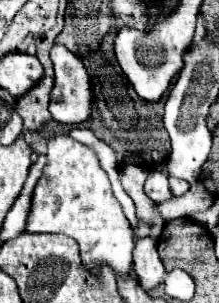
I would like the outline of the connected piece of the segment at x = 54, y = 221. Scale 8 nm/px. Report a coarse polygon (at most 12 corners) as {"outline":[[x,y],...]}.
{"outline":[[48,140],[26,230],[74,238],[92,274],[134,272],[96,154]]}

